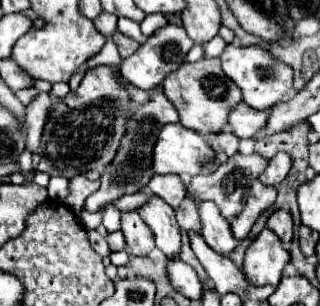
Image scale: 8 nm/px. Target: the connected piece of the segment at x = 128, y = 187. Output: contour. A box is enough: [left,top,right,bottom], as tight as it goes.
[84,91,180,211]

